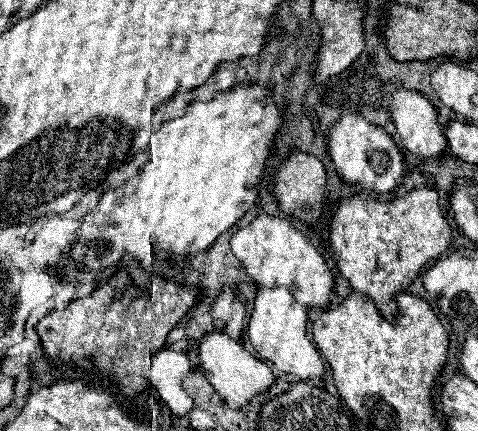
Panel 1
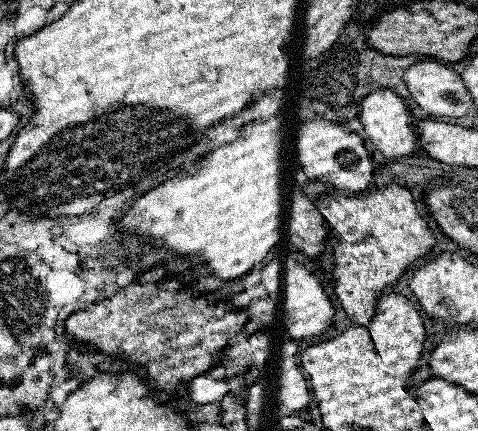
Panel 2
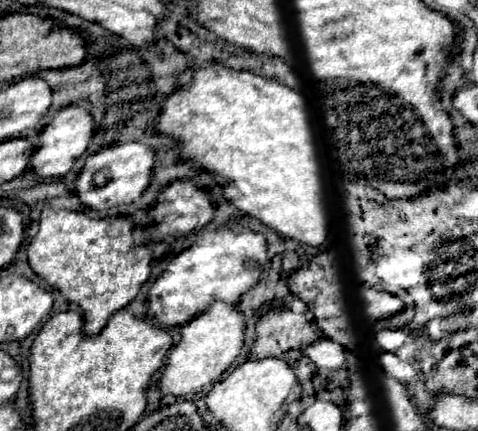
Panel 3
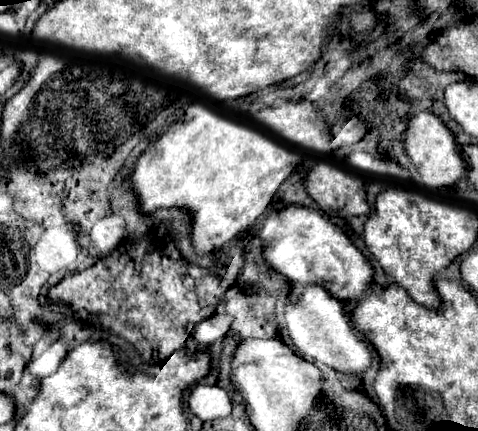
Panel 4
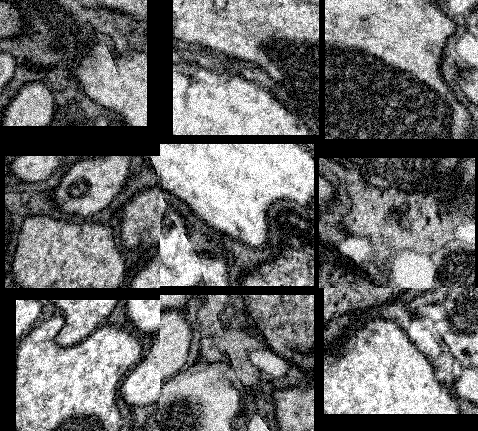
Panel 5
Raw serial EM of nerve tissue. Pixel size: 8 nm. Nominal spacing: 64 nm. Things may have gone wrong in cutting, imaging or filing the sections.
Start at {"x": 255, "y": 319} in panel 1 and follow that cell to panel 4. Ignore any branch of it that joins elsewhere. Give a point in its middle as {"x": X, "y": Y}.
{"x": 315, "y": 322}

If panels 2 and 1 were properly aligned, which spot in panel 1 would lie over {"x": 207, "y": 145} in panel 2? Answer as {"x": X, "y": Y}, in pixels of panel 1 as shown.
{"x": 168, "y": 111}

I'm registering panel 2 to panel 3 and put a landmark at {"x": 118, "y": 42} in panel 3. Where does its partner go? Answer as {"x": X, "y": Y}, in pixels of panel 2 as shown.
{"x": 355, "y": 29}

